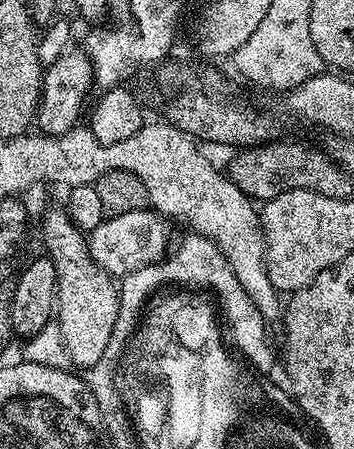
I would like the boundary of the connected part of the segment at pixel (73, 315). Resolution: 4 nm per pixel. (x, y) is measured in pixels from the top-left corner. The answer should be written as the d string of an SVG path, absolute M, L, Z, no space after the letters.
M65 208L50 209L43 215L42 241L46 244L45 256L54 264L58 280L56 332L70 357L70 365L87 371L99 362L110 326L120 313L115 278L90 254L87 234L74 226Z

